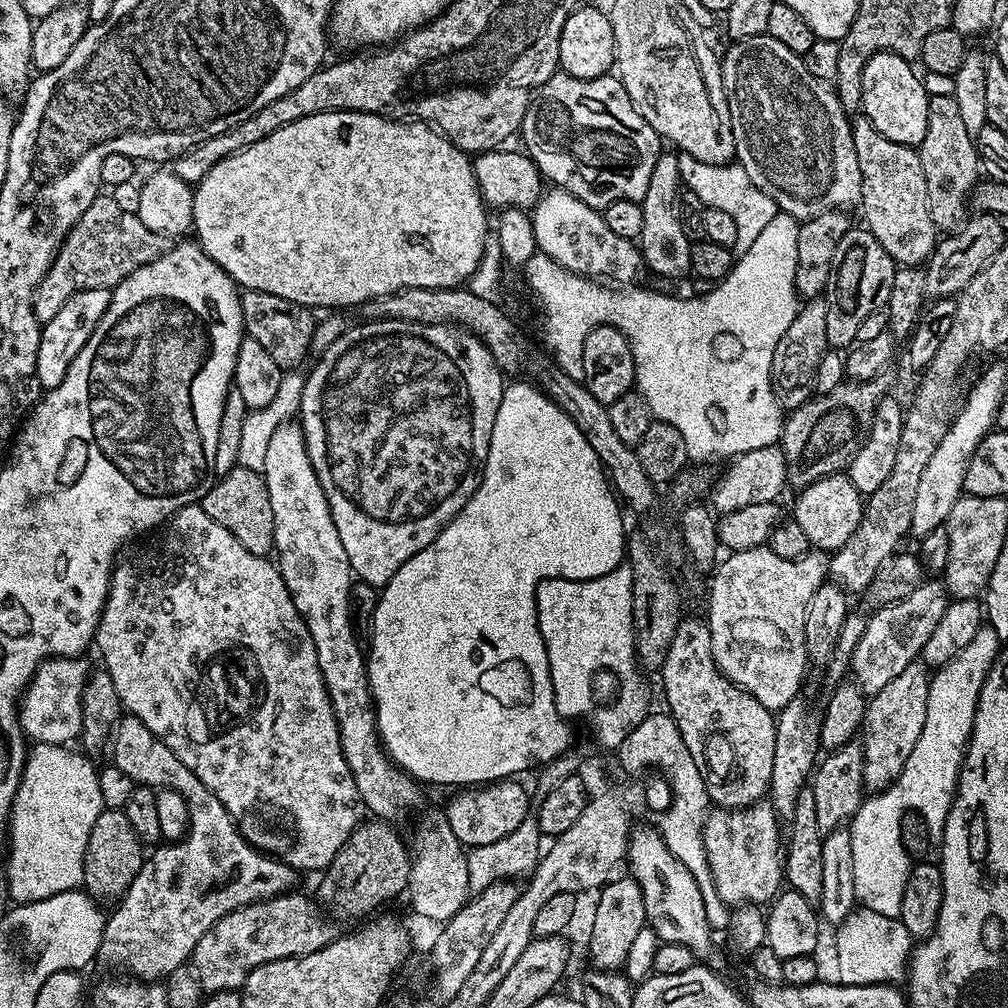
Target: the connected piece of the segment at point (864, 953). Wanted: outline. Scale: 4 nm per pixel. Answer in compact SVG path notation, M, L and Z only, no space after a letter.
M857 906L839 924L835 933L838 938L838 963L842 981L850 986L879 983L896 986L907 977L914 938L897 917L877 914L875 910Z

